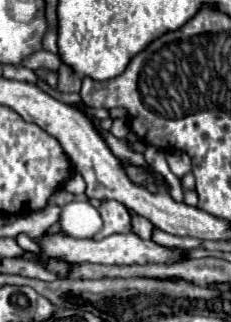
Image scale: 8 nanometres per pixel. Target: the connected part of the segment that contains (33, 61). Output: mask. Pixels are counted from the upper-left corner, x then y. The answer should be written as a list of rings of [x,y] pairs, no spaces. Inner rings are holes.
[[[41,51],[41,53],[35,53],[33,57],[29,57],[29,61],[25,61],[23,67],[29,67],[33,71],[37,71],[37,69],[51,69],[51,71],[55,71],[55,69],[59,69],[59,65],[61,65],[61,61],[59,61],[59,57],[55,53]]]

